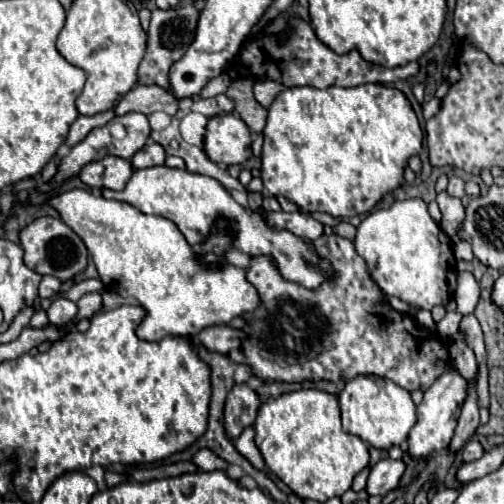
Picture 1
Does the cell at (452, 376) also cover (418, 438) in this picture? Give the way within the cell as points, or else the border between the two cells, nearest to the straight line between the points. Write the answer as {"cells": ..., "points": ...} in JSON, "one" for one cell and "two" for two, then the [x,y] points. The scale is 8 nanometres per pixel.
{"cells":"one","points":[[433,395]]}

